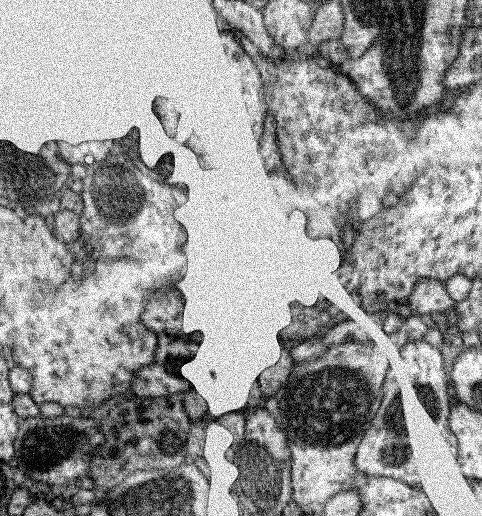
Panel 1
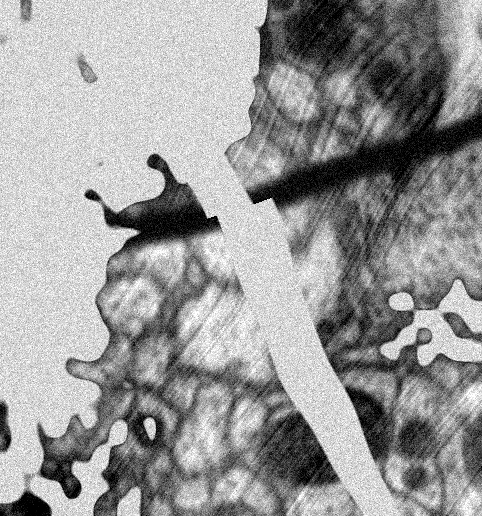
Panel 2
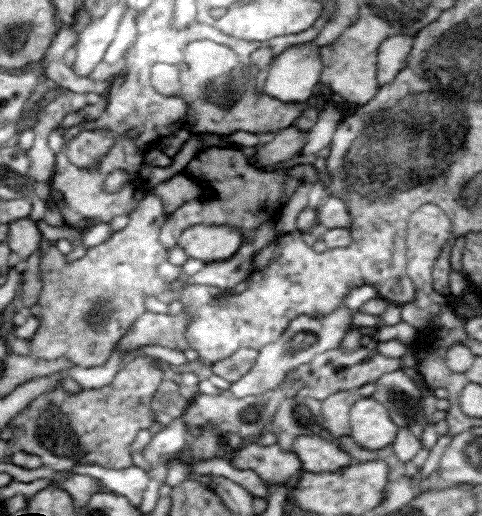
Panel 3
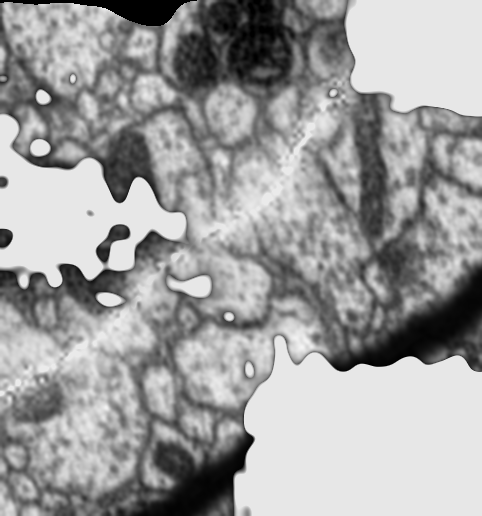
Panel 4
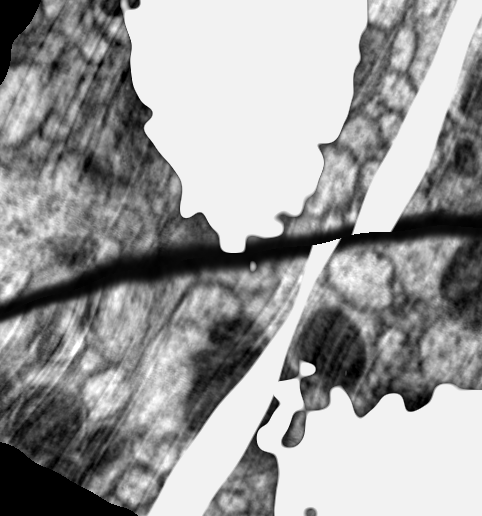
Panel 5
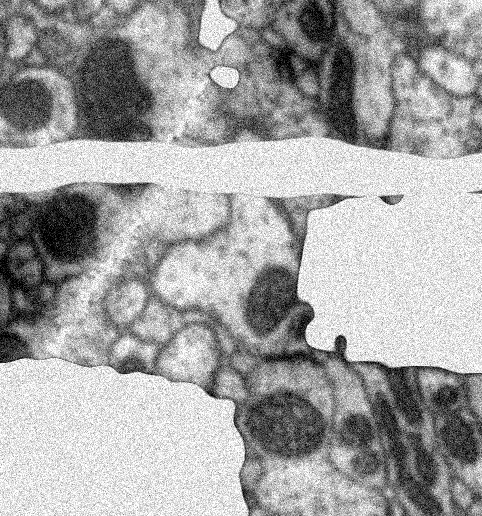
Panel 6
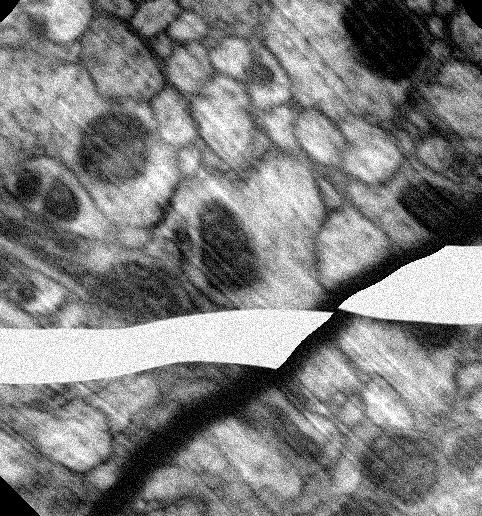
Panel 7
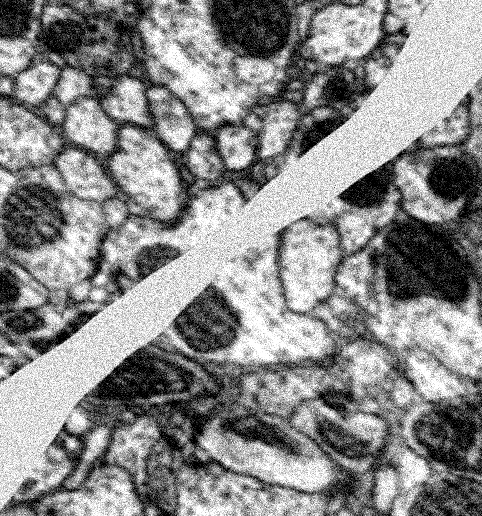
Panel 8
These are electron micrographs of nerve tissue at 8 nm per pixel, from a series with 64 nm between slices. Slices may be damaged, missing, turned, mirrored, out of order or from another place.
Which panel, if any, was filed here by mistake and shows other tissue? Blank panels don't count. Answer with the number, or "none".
3

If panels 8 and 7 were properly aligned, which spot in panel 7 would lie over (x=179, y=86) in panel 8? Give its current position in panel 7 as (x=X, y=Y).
(x=289, y=63)

